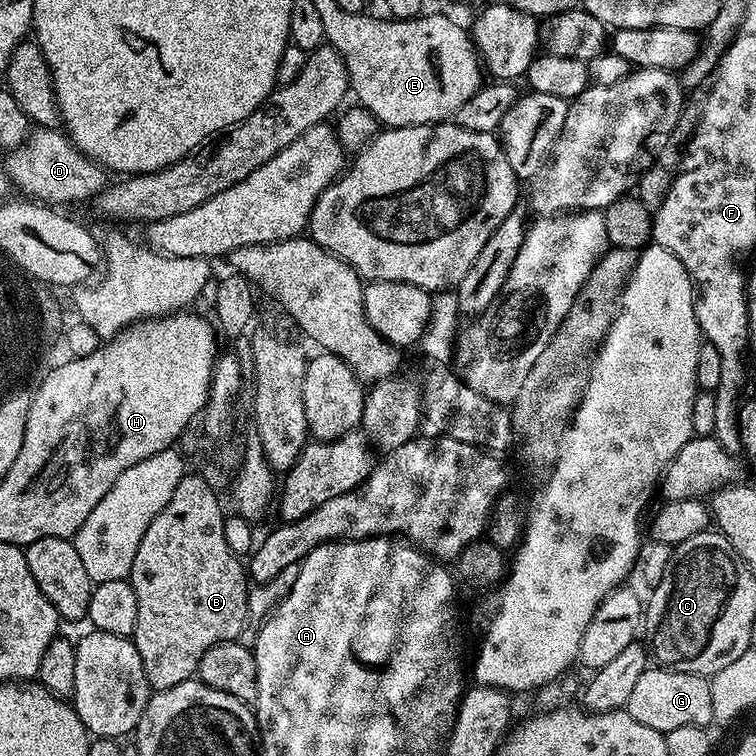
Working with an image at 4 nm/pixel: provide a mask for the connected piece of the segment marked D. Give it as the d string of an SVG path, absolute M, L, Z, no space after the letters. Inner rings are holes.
M33 127L28 141L11 149L5 156L8 157L5 158L2 168L8 173L11 187L20 191L17 193L48 206L64 206L60 204L78 200L91 201L110 183L110 176L104 165L97 164L95 160L78 151L67 135L56 128Z

